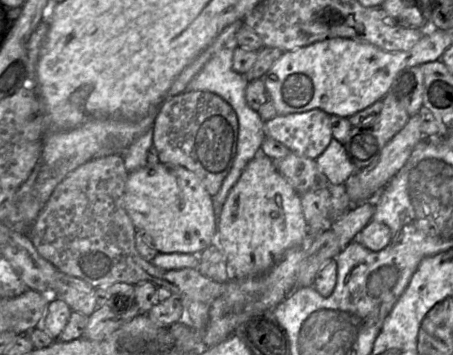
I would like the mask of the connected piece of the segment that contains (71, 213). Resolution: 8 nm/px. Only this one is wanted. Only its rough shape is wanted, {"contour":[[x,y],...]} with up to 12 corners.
{"contour":[[122,155],[55,187],[38,254],[94,288],[150,281],[207,304],[225,283],[139,254]]}

